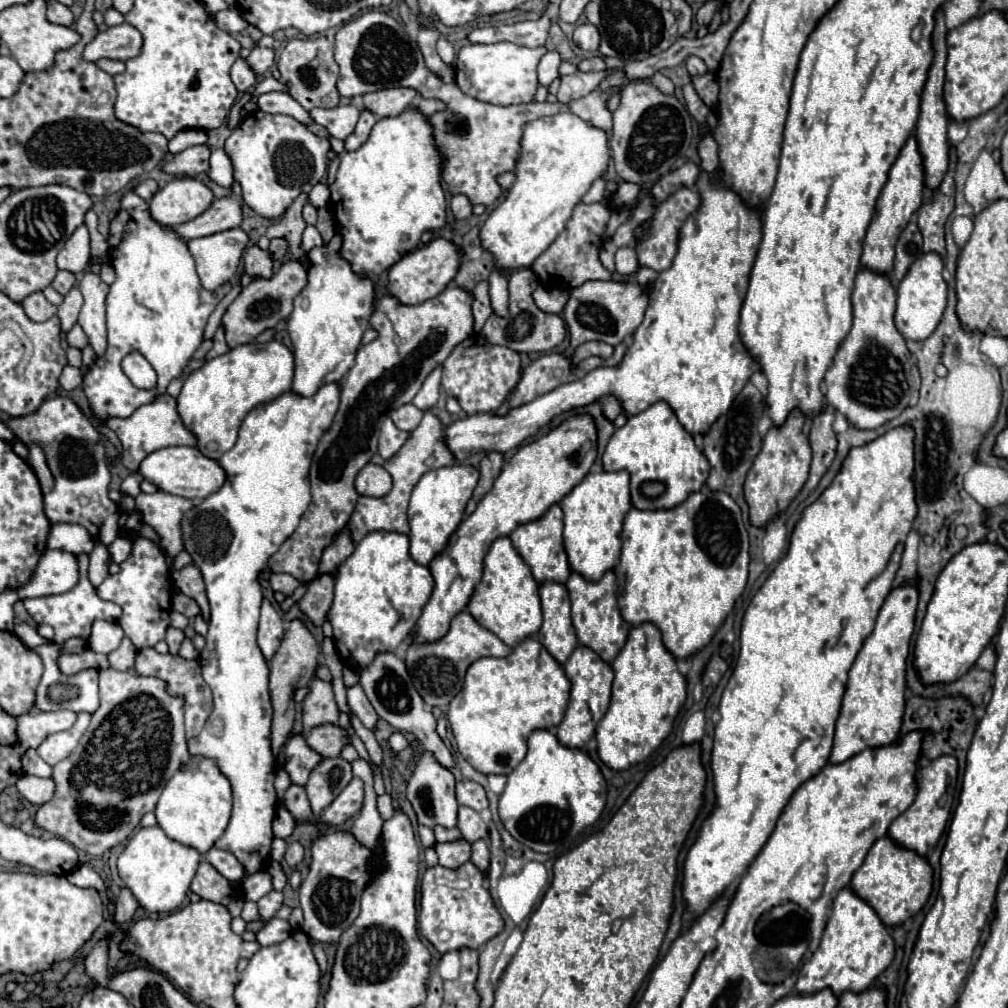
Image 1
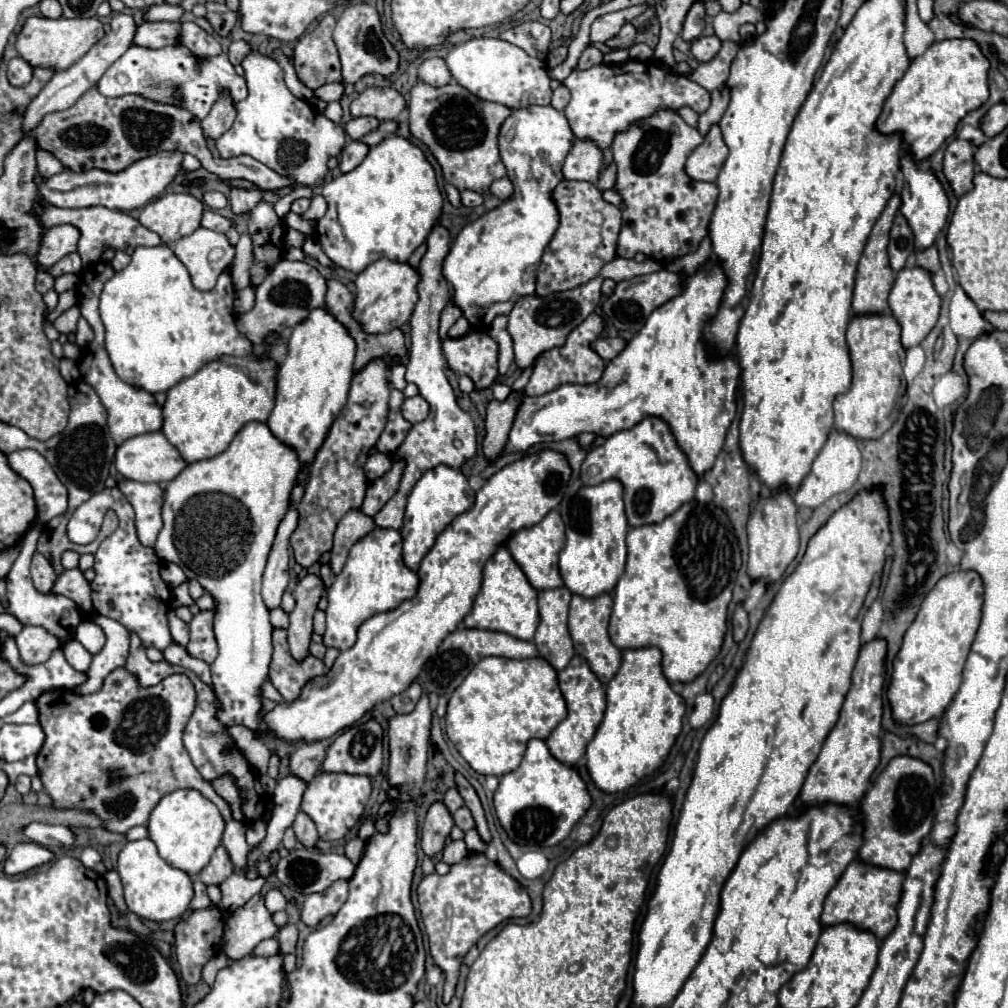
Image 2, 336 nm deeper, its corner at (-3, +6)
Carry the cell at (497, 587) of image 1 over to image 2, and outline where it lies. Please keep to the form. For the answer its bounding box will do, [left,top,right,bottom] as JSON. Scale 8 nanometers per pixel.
[464,547,538,641]

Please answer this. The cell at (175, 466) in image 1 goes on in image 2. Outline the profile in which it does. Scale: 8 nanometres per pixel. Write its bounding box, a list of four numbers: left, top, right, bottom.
[114,431,184,483]

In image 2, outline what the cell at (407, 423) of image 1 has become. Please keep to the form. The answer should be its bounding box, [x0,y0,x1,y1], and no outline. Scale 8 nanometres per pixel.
[402,395,430,423]

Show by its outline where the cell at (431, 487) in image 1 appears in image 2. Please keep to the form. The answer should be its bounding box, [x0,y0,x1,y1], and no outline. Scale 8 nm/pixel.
[400,465,476,571]

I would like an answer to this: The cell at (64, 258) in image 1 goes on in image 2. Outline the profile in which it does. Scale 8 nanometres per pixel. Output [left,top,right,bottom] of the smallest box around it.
[36,225,80,269]

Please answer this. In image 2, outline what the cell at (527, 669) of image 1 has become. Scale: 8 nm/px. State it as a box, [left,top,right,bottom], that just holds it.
[446,657,566,777]

